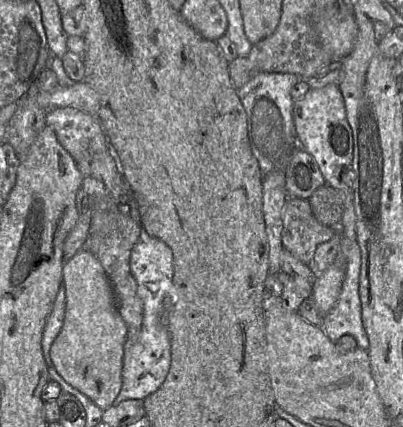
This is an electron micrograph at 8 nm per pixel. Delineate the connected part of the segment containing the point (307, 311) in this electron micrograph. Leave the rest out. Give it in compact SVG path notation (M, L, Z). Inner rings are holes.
M343 238L340 249L340 252L346 257L346 272L336 304L325 316L322 316L313 297L309 296L299 306L298 313L309 323L320 326L331 341L336 342L342 335L349 334L355 338L357 347L368 350L369 340L362 323L361 302L359 297L360 248L357 244L357 240Z

